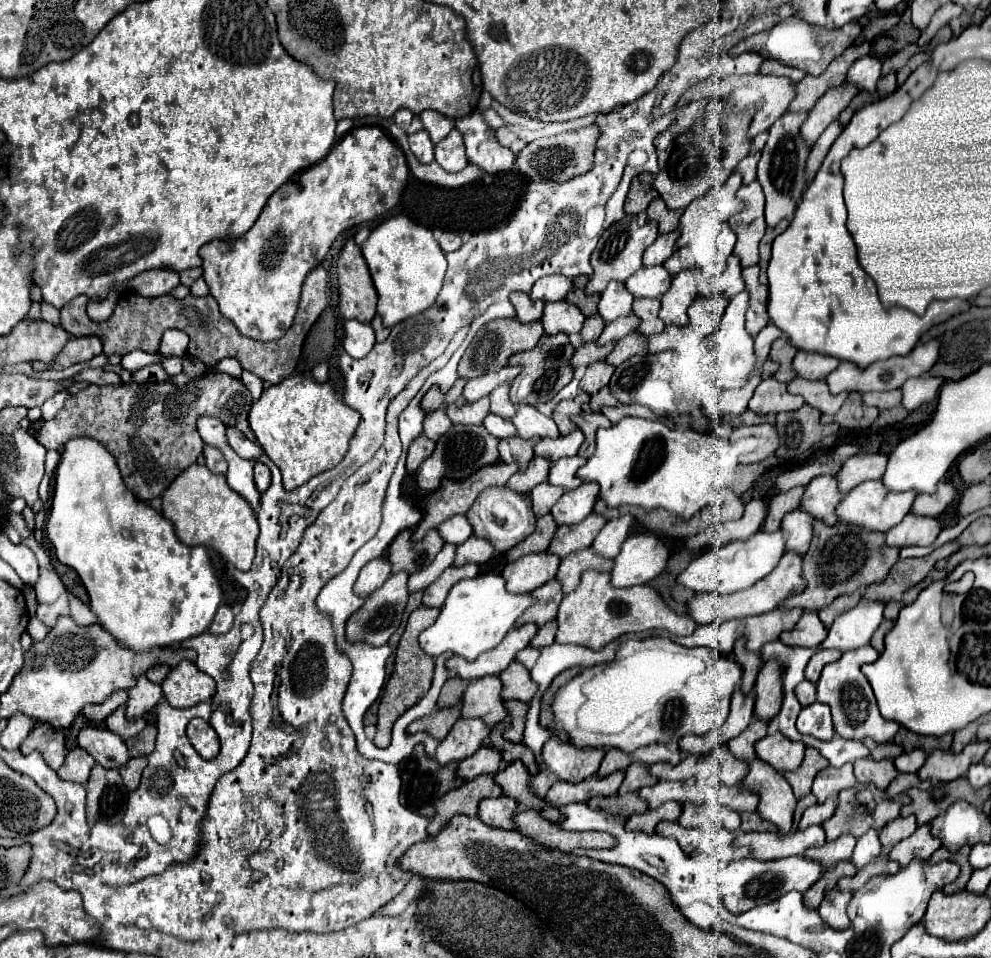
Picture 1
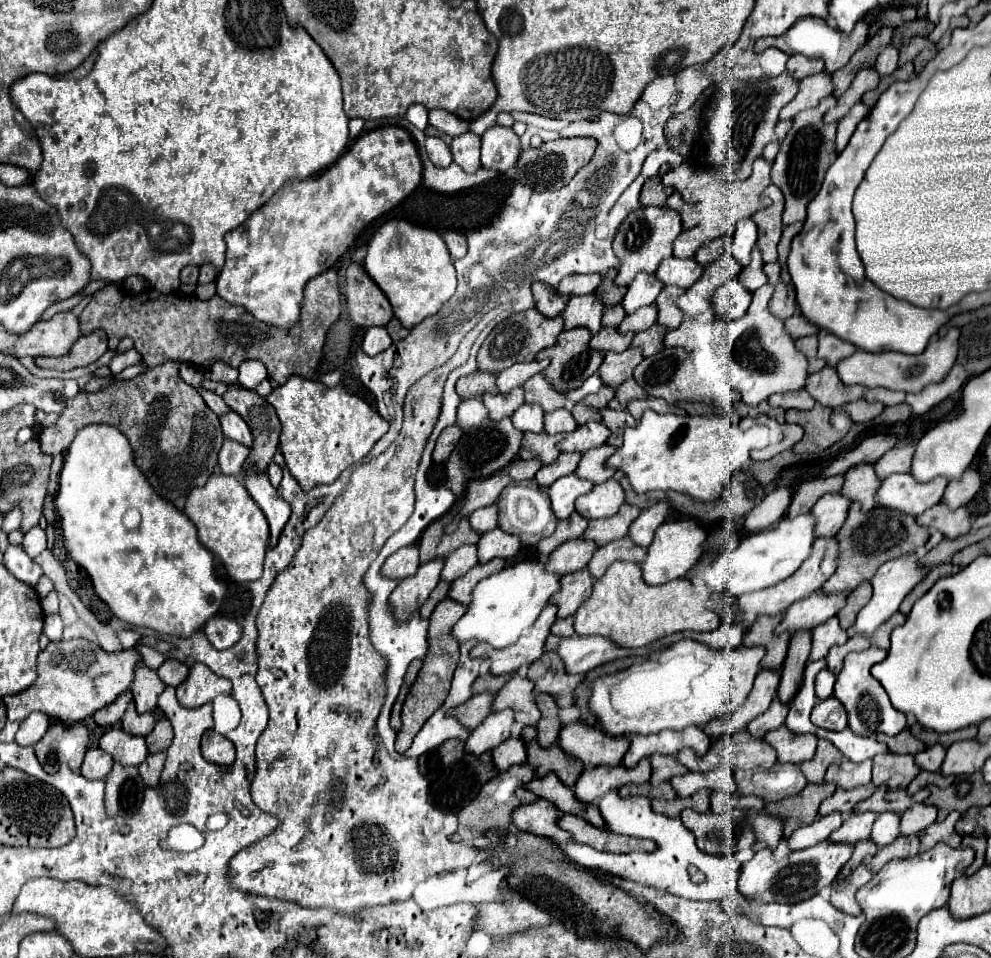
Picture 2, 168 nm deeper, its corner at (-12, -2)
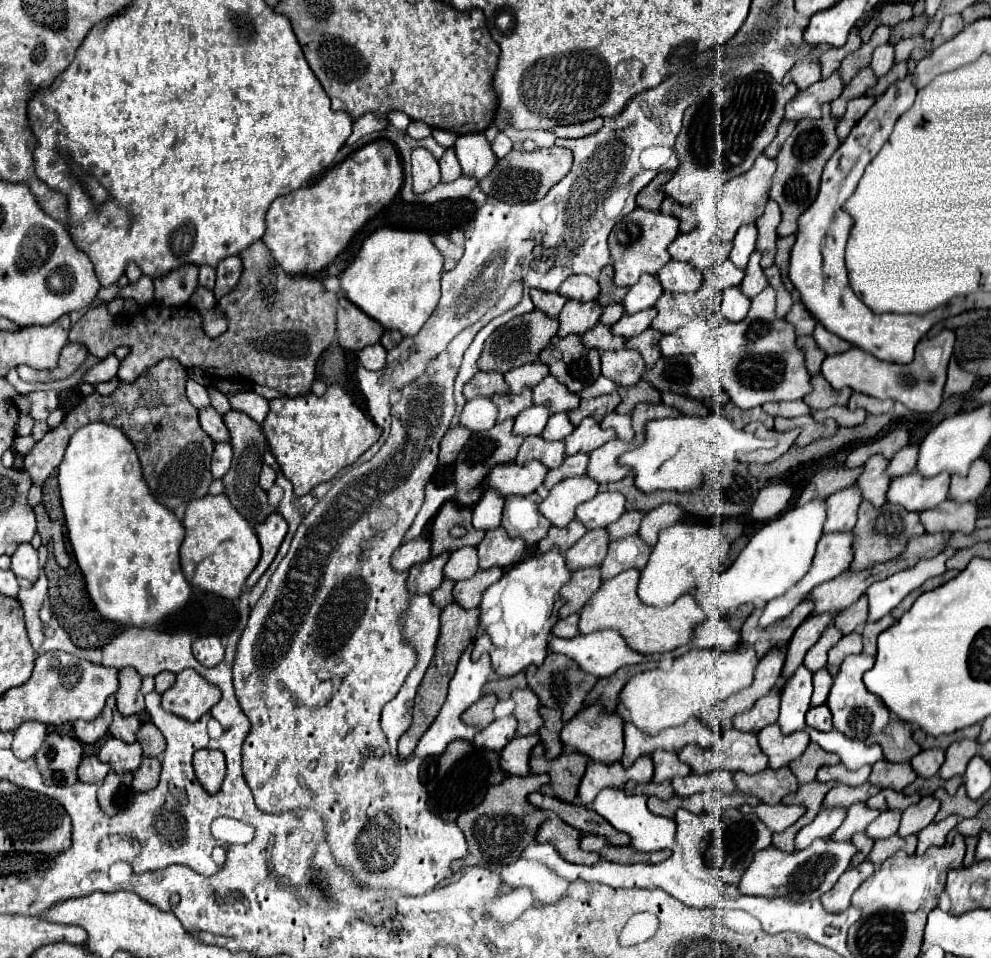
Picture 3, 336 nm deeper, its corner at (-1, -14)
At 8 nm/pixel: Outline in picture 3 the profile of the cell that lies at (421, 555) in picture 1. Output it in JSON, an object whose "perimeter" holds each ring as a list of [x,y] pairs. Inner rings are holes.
{"perimeter":[[[447,501],[441,511],[437,513],[431,529],[431,543],[433,543],[433,555],[439,555],[443,551],[455,551],[459,547],[479,545],[485,537],[485,531],[477,531],[471,525],[471,507],[457,505],[457,501]]]}

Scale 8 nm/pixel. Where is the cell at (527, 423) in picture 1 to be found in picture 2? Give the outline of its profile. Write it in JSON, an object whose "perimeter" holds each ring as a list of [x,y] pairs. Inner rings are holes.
{"perimeter":[[[556,409],[552,413],[544,415],[544,433],[554,435],[554,433],[570,433],[576,431],[576,421],[566,409]]]}

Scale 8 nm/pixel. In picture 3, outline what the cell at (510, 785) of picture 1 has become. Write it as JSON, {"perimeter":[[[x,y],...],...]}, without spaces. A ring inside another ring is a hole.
{"perimeter":[[[541,793],[529,795],[529,803],[533,803],[535,807],[541,807],[545,811],[557,813],[565,823],[569,823],[571,827],[575,827],[575,829],[579,829],[583,833],[601,835],[601,837],[609,839],[609,843],[615,843],[615,845],[629,845],[631,843],[631,837],[627,833],[615,831],[601,815],[597,815],[589,807],[575,805],[575,803],[565,803],[561,799],[547,797],[547,795],[541,795]]]}

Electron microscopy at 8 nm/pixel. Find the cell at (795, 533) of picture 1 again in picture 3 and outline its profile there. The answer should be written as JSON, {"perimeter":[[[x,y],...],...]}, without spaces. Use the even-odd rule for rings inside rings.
{"perimeter":[[[857,485],[845,487],[827,497],[829,515],[825,521],[825,533],[851,531],[857,523],[857,509],[861,505],[861,489]]]}

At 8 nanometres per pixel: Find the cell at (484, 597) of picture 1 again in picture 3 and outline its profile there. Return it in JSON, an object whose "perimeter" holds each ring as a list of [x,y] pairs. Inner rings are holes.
{"perimeter":[[[557,547],[549,549],[547,553],[529,557],[531,561],[521,561],[513,565],[497,583],[493,583],[485,593],[481,601],[481,613],[485,613],[493,605],[501,605],[503,617],[487,627],[481,627],[485,633],[491,635],[493,645],[497,647],[515,647],[525,637],[541,631],[545,621],[553,613],[555,599],[559,595],[559,589],[571,579],[571,569],[567,567],[565,553]]]}

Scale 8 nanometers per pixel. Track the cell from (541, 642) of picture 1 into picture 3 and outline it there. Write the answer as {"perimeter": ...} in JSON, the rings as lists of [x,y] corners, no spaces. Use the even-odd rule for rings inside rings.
{"perimeter":[[[573,613],[569,617],[563,617],[557,621],[557,625],[553,627],[553,635],[557,637],[565,637],[565,639],[571,639],[575,635],[579,635],[579,613]]]}

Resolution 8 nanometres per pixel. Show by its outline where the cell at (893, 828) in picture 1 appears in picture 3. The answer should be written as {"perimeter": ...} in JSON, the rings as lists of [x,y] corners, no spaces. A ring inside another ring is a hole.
{"perimeter":[[[923,797],[919,803],[915,805],[909,805],[905,811],[903,811],[903,819],[901,819],[901,827],[899,827],[899,835],[901,837],[907,837],[907,835],[915,835],[919,833],[923,827],[927,827],[935,813],[939,811],[939,799],[935,797]]]}

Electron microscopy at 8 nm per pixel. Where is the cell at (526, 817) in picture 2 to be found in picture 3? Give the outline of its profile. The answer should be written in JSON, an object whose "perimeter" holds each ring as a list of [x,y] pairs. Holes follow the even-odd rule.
{"perimeter":[[[553,817],[541,825],[541,831],[537,835],[539,843],[551,843],[557,847],[561,857],[569,863],[579,863],[579,865],[595,865],[601,863],[601,855],[597,853],[587,853],[579,847],[581,831],[563,823],[559,817]]]}

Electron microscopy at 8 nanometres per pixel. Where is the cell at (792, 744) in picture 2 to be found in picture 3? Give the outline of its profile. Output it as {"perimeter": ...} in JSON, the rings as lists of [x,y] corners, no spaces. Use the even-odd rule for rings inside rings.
{"perimeter":[[[771,723],[759,731],[759,745],[769,757],[769,767],[781,769],[805,751],[805,747],[809,745],[809,733],[795,731],[791,735],[783,735],[779,725]]]}

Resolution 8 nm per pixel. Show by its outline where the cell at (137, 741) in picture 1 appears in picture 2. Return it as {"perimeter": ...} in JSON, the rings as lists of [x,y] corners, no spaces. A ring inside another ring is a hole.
{"perimeter":[[[160,719],[154,727],[152,733],[148,733],[146,737],[146,745],[148,745],[148,753],[158,753],[158,751],[166,751],[172,743],[172,725],[168,723],[168,719]]]}

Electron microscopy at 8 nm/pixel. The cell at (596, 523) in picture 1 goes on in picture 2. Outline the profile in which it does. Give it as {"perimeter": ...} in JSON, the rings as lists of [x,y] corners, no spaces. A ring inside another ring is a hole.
{"perimeter":[[[624,503],[616,515],[608,519],[594,519],[588,523],[582,539],[596,543],[596,547],[604,547],[610,541],[616,541],[620,537],[626,537],[630,523],[640,515],[640,509]]]}

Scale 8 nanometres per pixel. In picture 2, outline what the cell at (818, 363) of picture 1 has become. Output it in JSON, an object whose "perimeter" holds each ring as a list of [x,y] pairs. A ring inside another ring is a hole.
{"perimeter":[[[818,331],[818,357],[826,361],[826,365],[836,367],[842,359],[850,357],[856,351],[852,343],[844,343],[842,339],[836,339],[834,335],[828,335],[828,331]]]}

